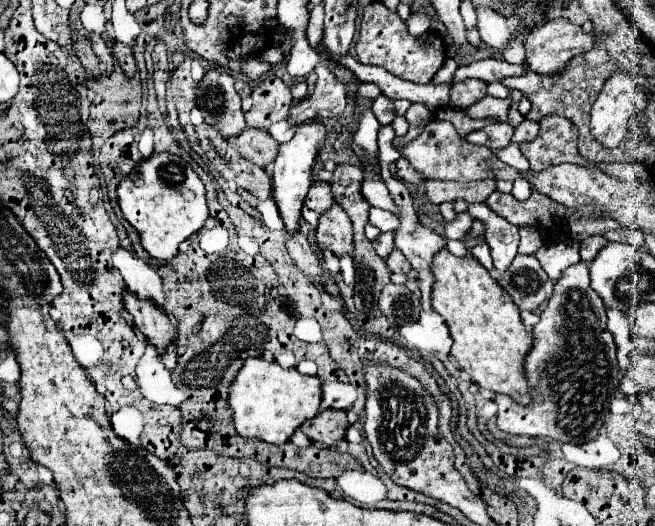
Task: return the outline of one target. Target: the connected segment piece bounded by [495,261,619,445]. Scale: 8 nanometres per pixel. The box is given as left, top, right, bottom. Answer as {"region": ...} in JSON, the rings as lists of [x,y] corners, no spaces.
{"region":[[[585,261],[567,267],[555,281],[555,291],[541,313],[541,321],[533,327],[535,345],[525,361],[525,373],[531,385],[531,405],[523,407],[511,397],[497,395],[495,403],[499,407],[497,427],[511,435],[531,435],[531,437],[553,437],[561,443],[589,443],[595,439],[609,415],[609,405],[619,389],[619,367],[615,357],[615,341],[607,331],[607,315],[603,301],[589,287],[589,269]]]}

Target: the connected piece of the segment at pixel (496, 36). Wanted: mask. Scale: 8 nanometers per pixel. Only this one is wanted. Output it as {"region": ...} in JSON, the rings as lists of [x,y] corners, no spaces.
{"region":[[[477,7],[477,29],[487,45],[501,47],[509,37],[505,17],[489,7]]]}

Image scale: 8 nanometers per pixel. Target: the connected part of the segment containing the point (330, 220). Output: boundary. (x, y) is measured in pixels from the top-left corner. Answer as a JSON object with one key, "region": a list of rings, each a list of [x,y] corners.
{"region":[[[333,205],[327,213],[319,217],[317,225],[317,245],[321,249],[329,249],[335,255],[353,255],[353,233],[351,221],[339,205]]]}

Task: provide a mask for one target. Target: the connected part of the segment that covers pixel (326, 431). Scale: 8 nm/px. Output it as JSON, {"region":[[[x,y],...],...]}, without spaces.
{"region":[[[327,409],[327,411],[321,411],[317,417],[313,417],[311,421],[307,421],[301,427],[301,431],[311,441],[319,441],[329,447],[337,447],[337,443],[345,439],[347,427],[349,427],[349,423],[347,423],[345,411]]]}

